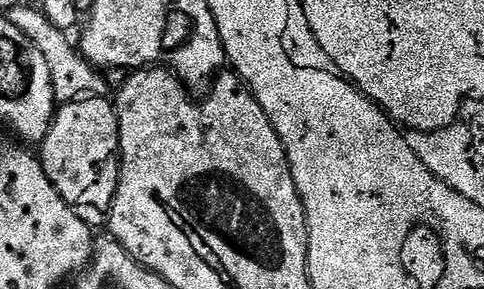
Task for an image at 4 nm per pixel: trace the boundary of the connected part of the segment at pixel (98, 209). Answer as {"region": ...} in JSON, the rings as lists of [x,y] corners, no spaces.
{"region":[[[105,96],[78,99],[72,103],[61,104],[53,115],[47,135],[40,144],[38,157],[51,184],[58,189],[59,195],[75,208],[79,219],[93,229],[103,228],[108,221],[108,211],[116,195],[117,179],[120,176],[119,150],[120,126],[115,104]]]}

